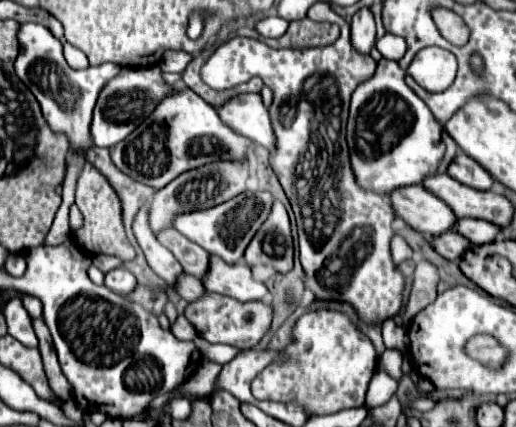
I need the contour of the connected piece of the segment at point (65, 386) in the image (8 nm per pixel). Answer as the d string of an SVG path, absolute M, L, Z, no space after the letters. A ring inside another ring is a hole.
M34 318L32 320L32 328L40 340L40 354L42 354L42 362L44 362L44 372L46 372L46 378L48 378L48 384L52 388L54 394L58 394L58 398L62 400L70 400L72 398L72 388L66 380L66 376L62 374L60 370L60 364L58 364L58 358L56 358L56 350L52 346L52 336L44 324L42 318Z

